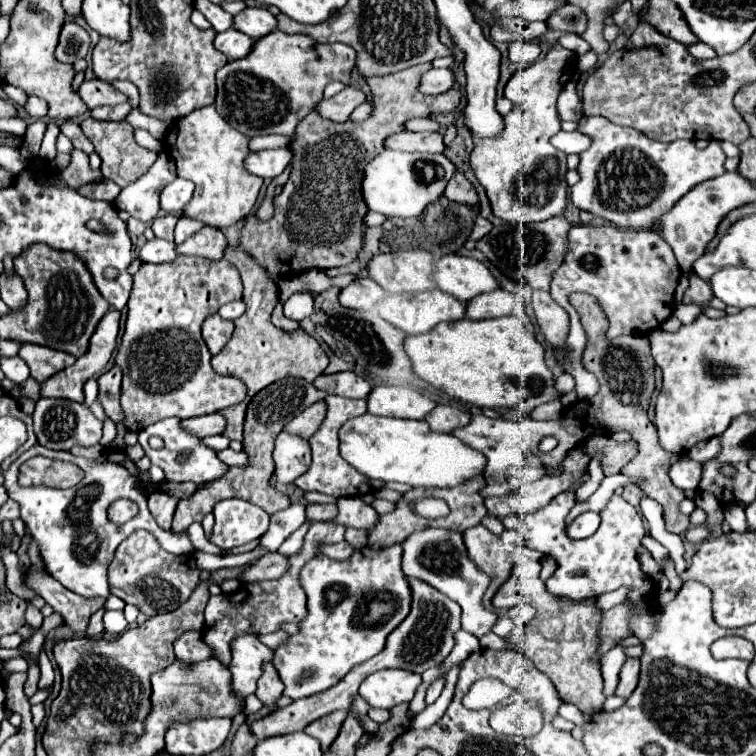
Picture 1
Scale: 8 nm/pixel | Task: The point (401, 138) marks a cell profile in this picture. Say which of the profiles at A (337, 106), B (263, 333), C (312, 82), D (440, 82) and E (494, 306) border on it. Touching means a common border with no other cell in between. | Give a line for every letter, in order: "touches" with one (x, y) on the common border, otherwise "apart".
A: apart
B: touches (390, 135)
C: apart
D: apart
E: apart

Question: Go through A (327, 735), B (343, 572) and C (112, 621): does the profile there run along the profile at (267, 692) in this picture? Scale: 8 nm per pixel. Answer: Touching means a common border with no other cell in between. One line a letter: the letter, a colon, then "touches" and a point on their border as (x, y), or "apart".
A: apart
B: touches (279, 676)
C: apart

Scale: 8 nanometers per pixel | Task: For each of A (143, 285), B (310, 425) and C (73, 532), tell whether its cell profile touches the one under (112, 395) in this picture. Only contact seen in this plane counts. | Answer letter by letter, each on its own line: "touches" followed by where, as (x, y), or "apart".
A: touches (120, 397)
B: apart
C: touches (114, 449)

